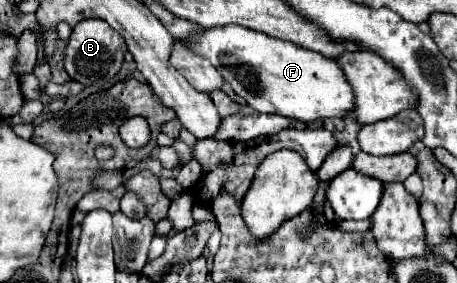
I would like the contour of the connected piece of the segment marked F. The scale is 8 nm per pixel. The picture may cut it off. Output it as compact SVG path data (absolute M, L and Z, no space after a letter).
M240 26L204 30L202 34L186 38L184 44L210 60L222 78L232 84L232 90L258 112L316 122L324 118L344 118L356 108L352 86L344 78L338 62L320 52L304 50L292 42L268 38L266 34Z

